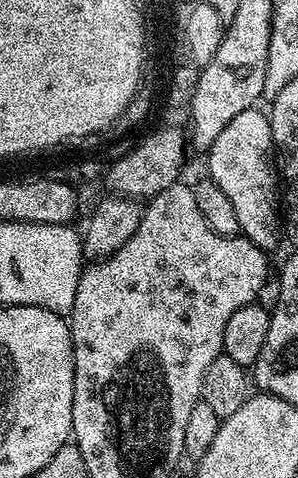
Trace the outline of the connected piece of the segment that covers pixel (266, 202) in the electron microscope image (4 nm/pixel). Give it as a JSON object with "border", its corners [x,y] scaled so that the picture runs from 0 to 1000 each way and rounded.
{"border":[[[869,226],[809,234],[809,243],[768,251],[755,276],[715,293],[688,331],[695,356],[708,362],[698,364],[705,379],[721,381],[728,393],[742,393],[742,402],[755,402],[755,410],[768,410],[768,421],[782,425],[812,496],[832,498],[883,523],[919,527],[936,515],[936,498],[943,506],[943,381],[930,370],[930,316],[909,282],[906,245],[886,232],[879,238]]]}

